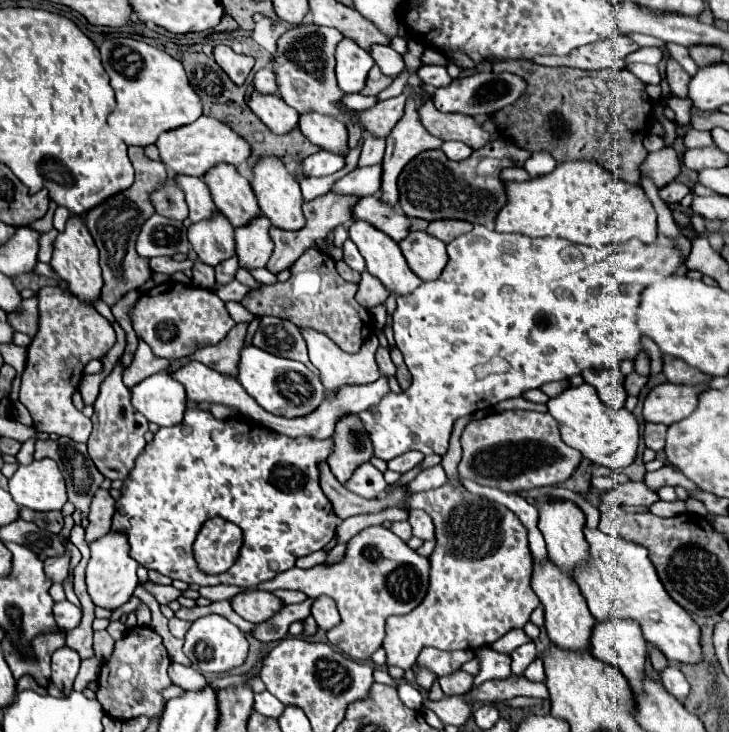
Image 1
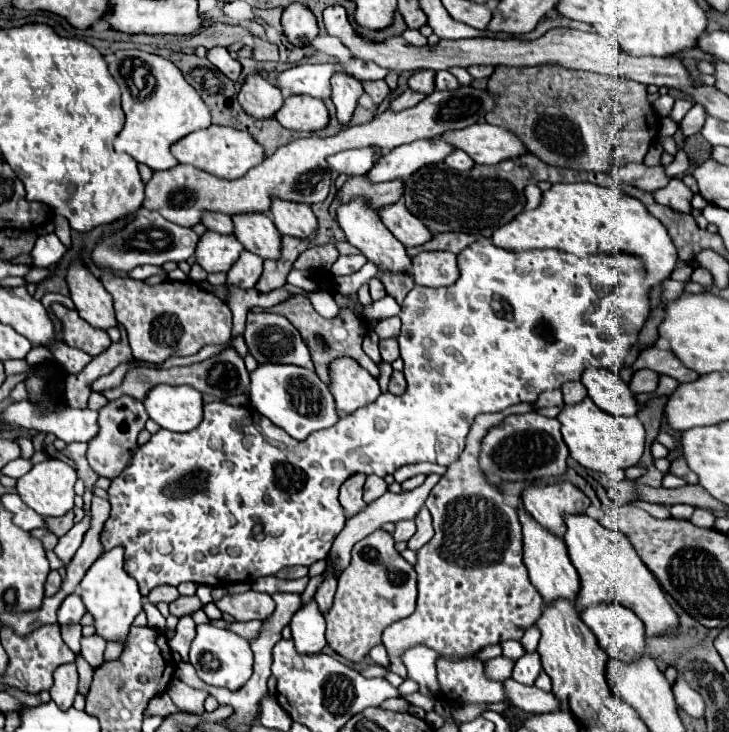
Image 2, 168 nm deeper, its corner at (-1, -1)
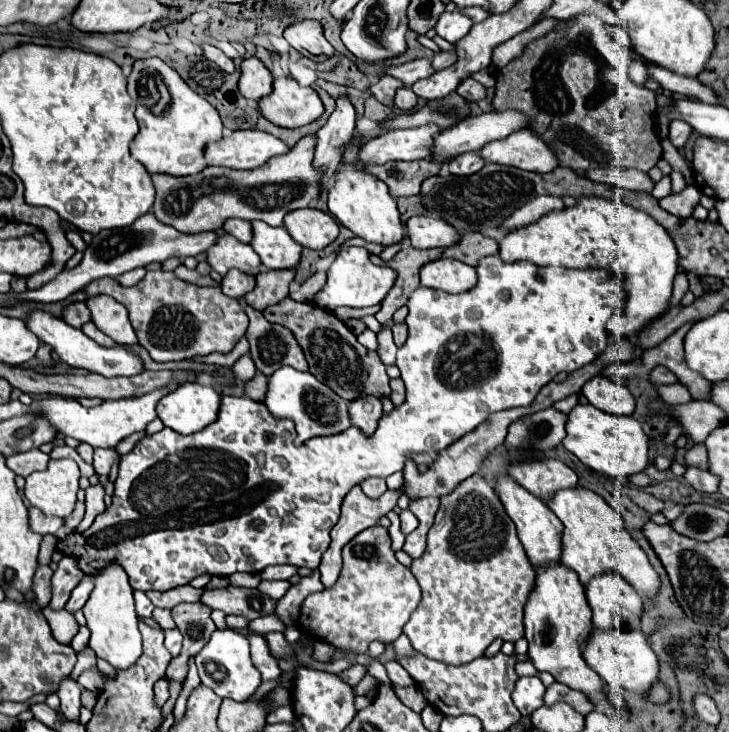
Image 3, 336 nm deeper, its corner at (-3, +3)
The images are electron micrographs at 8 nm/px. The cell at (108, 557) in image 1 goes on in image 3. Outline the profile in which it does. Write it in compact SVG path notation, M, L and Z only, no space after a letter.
M111 562L93 576L95 588L83 606L87 626L91 630L89 646L99 658L105 658L113 668L129 668L141 656L141 634L137 628L137 612L133 602L133 588L125 570Z

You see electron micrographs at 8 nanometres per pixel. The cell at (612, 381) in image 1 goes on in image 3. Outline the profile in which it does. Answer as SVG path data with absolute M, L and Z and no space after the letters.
M593 376L589 382L585 382L581 392L587 396L589 404L603 412L631 416L635 410L635 398L631 392L607 376Z

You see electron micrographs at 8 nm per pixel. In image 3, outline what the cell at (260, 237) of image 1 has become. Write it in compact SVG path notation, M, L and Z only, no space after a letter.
M231 268L223 276L223 282L221 282L223 294L227 294L231 298L245 296L249 290L253 290L253 286L255 286L255 276L253 274L245 274L245 272L237 270L237 268Z

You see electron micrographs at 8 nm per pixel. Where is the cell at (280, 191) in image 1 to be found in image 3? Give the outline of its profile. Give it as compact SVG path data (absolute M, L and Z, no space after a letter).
M299 208L285 214L283 226L287 228L287 232L295 242L313 250L325 248L339 234L335 218L323 210L313 208Z

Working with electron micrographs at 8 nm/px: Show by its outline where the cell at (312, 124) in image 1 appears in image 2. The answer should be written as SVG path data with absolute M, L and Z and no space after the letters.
M285 94L283 106L275 112L275 120L289 130L313 132L327 126L329 114L319 98L307 94Z

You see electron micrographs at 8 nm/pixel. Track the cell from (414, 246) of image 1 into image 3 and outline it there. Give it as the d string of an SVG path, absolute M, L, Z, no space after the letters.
M441 258L433 260L421 266L421 286L445 290L449 294L459 294L461 290L467 290L477 282L477 274L473 266L467 266L453 258Z

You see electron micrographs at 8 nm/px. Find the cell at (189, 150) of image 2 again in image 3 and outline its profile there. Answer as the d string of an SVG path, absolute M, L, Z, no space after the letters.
M235 130L219 142L209 142L203 150L207 164L235 170L249 170L265 164L271 156L289 150L279 138L261 130Z

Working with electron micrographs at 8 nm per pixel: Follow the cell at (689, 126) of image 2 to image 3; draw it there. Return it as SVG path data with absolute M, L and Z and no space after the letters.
M673 120L671 126L669 126L669 140L673 142L673 146L681 148L681 146L687 142L691 130L693 130L693 128L691 128L687 122L683 122L683 120Z

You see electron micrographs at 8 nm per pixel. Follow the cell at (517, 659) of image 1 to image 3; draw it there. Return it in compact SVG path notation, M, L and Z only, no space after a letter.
M521 676L513 692L513 702L523 716L529 716L533 710L543 706L543 694L545 686L539 676Z

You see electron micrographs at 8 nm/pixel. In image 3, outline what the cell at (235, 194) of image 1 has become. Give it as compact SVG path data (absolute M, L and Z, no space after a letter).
M253 220L251 246L259 254L263 268L295 268L301 256L301 244L293 242L289 232L279 226L273 228L261 220Z

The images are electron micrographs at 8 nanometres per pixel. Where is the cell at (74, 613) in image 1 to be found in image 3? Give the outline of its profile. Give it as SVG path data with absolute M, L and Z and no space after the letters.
M85 576L85 578L79 582L79 586L71 592L71 598L69 598L65 610L71 612L71 614L77 612L77 610L81 610L81 608L85 606L85 602L87 602L91 590L93 590L93 580L91 580L91 576Z

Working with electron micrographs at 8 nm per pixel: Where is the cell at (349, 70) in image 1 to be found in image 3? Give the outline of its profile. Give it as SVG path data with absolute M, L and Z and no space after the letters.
M347 94L335 98L335 104L337 104L337 106L335 106L335 112L329 116L327 124L317 132L317 140L319 140L319 142L317 142L317 150L315 150L315 164L317 164L317 166L327 166L327 170L329 170L329 174L325 174L323 186L325 186L327 180L335 174L337 164L343 160L341 142L345 142L345 138L349 138L349 134L353 134L353 130L355 130L355 120L357 120L355 108L353 108L353 104L351 104L351 100L349 100Z

